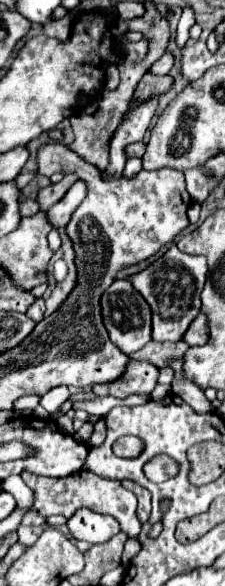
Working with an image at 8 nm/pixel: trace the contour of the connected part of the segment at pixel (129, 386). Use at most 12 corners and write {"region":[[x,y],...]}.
{"region":[[130,359],[120,381],[94,385],[100,397],[150,395],[158,367]]}

